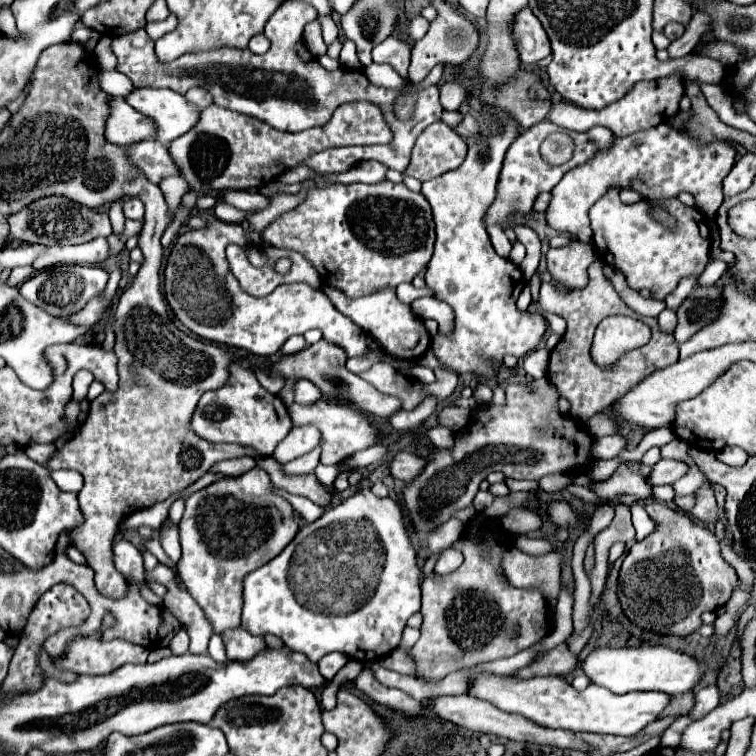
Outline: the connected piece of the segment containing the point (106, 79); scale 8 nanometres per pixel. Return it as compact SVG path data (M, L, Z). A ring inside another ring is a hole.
M100 70L98 72L98 80L100 80L100 88L106 94L112 94L112 96L122 96L122 94L126 94L126 90L134 88L132 82L124 74L120 74L116 70L112 70L112 72Z

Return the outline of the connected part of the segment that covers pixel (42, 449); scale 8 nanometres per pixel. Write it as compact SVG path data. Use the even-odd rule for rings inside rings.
M32 444L32 446L26 446L26 448L24 448L24 452L26 452L32 460L36 460L36 462L40 462L40 464L46 464L46 460L52 456L54 450L56 450L54 444Z

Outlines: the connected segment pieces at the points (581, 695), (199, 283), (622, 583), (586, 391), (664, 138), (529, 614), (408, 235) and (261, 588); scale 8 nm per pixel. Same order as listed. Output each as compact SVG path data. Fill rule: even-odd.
M477 674L472 678L472 688L469 693L492 702L506 712L520 714L538 726L552 730L568 730L574 734L594 732L594 734L634 736L646 724L654 722L656 716L664 710L666 702L670 702L670 696L662 692L610 694L608 690L602 690L600 686L594 684L590 684L586 690L576 690L560 676L524 680L512 676Z
M210 212L200 214L206 216L208 226L178 234L164 268L164 296L184 328L202 340L242 348L258 356L276 354L292 334L304 334L306 330L318 328L322 330L324 340L340 346L348 358L368 356L366 332L358 330L350 318L340 314L322 290L308 284L282 284L264 298L248 296L238 280L232 278L224 254L230 242L246 242L242 226L220 222Z
M648 502L646 512L656 522L656 530L642 542L636 542L624 558L624 564L620 568L620 578L618 578L620 604L624 608L624 614L642 628L648 628L662 636L666 634L688 636L702 624L700 620L702 612L718 610L728 602L738 582L738 576L734 568L720 558L720 540L714 532L698 526L684 512L672 510L662 502Z
M596 260L588 268L588 276L590 276L590 282L582 290L564 290L548 282L542 282L540 286L540 306L546 312L558 314L568 322L566 334L562 336L562 340L556 344L556 348L550 354L546 376L550 384L556 388L556 392L570 402L572 418L580 422L588 422L588 418L592 418L594 414L610 408L614 404L614 398L620 398L626 390L630 390L630 386L636 386L642 378L646 378L646 374L678 362L678 342L674 340L674 336L668 332L662 332L656 318L644 318L620 300L612 284L604 278L600 260ZM612 314L638 316L642 322L646 322L652 328L652 340L642 348L626 352L612 366L602 368L592 360L590 346L592 346L592 336L594 336L596 326L606 316L612 316Z
M666 122L624 138L614 136L612 144L606 150L598 150L594 158L590 158L586 164L568 170L566 176L554 186L546 218L552 228L560 232L570 232L580 242L592 242L588 210L612 188L616 188L638 192L642 200L650 206L650 216L668 230L674 230L676 223L666 212L664 202L676 198L680 192L690 192L696 198L698 210L708 220L712 220L724 200L722 180L728 176L734 162L736 148L732 142L714 140L706 144L688 132L680 132L668 126Z
M478 514L469 522L465 536L453 544L465 557L458 570L422 580L422 634L410 650L418 662L418 678L440 680L448 672L514 656L552 632L554 620L542 590L514 588L502 574L502 554L512 536L516 534Z
M386 180L378 182L378 184L350 184L350 186L332 184L332 186L322 188L322 190L320 188L308 190L306 198L294 210L280 214L270 226L266 226L266 230L262 232L262 240L268 242L270 246L290 248L290 250L296 250L296 252L304 254L314 264L314 268L318 270L324 284L336 286L348 296L362 296L362 294L368 294L368 292L384 288L384 286L394 286L396 288L400 282L412 282L414 276L418 276L428 266L428 262L432 258L432 248L434 248L434 220L432 220L432 214L430 214L430 204L422 198L422 194L416 194L416 192L408 190L404 184L392 184L392 182L386 182Z
M358 490L352 498L344 500L342 504L326 510L322 518L318 518L312 524L306 524L306 530L300 530L296 538L268 564L260 566L258 570L250 572L244 578L244 608L242 608L242 628L248 630L254 636L262 634L274 634L282 638L282 642L294 650L306 654L312 662L318 662L324 654L330 652L344 652L346 656L362 662L362 664L372 664L374 660L380 660L382 656L390 654L390 650L398 648L402 640L402 630L408 622L408 618L420 610L420 568L416 566L416 552L408 540L408 534L404 530L404 520L402 520L402 510L392 498L378 498L372 490Z

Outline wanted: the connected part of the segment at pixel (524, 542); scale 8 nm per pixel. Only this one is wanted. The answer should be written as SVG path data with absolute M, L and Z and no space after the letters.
M518 536L516 546L518 546L522 552L530 554L530 556L544 556L544 554L548 554L548 552L554 550L554 546L552 546L548 540L530 540L530 538L526 538L526 536Z

